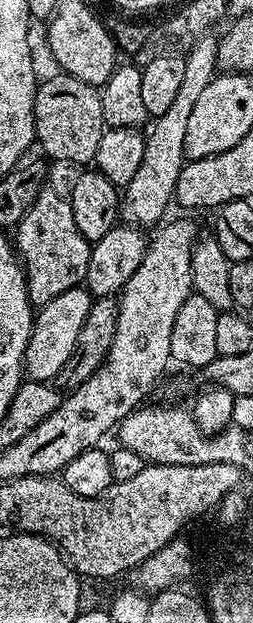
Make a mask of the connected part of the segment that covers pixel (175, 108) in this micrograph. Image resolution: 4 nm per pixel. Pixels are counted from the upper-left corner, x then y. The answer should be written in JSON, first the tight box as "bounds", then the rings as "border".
{"bounds":[120,34,218,229],"border":[[[213,34],[200,37],[200,41],[184,56],[184,82],[176,92],[172,106],[165,113],[157,115],[145,132],[144,161],[140,161],[140,169],[136,169],[136,174],[124,188],[120,199],[120,215],[127,224],[137,225],[142,229],[153,228],[163,222],[162,214],[169,209],[170,203],[172,207],[180,169],[188,161],[184,149],[184,132],[190,114],[198,98],[204,94],[204,88],[214,80],[218,70],[218,39]]]}

